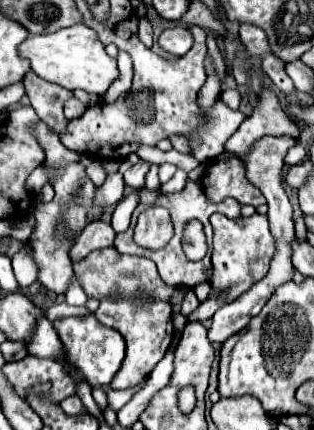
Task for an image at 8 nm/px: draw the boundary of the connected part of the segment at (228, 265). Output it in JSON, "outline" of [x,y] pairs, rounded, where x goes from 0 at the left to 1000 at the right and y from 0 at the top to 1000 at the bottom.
{"outline":[[[704,495],[672,500],[672,523],[678,523],[678,593],[672,612],[678,619],[678,640],[672,663],[729,663],[717,677],[678,677],[672,691],[640,705],[608,733],[602,747],[659,747],[685,733],[691,719],[704,719],[717,705],[748,700],[761,686],[799,672],[806,658],[838,649],[857,630],[863,602],[876,593],[876,551],[857,537],[850,500],[799,500],[799,505],[761,505],[755,514],[723,509]]]}

